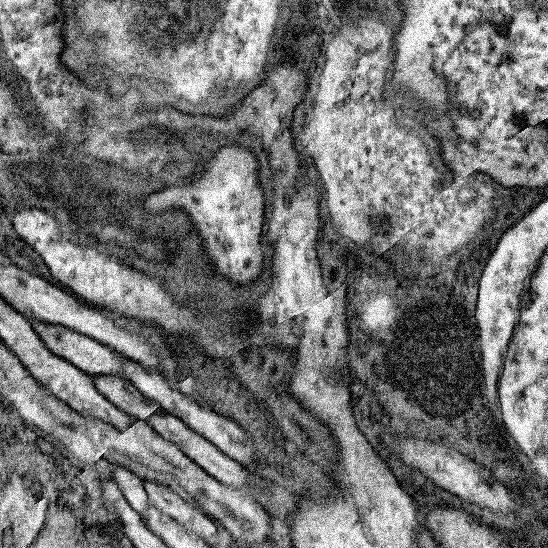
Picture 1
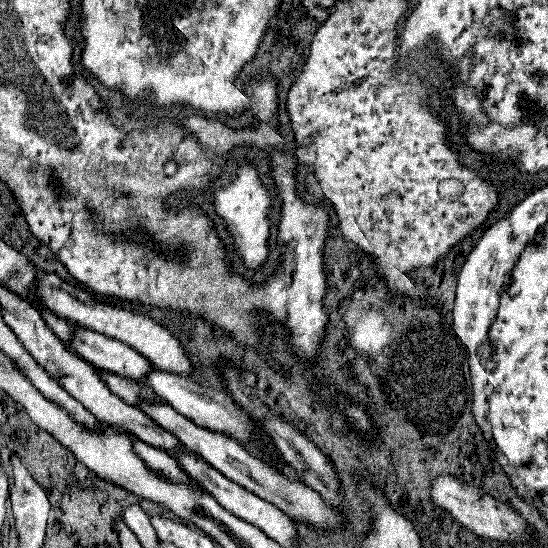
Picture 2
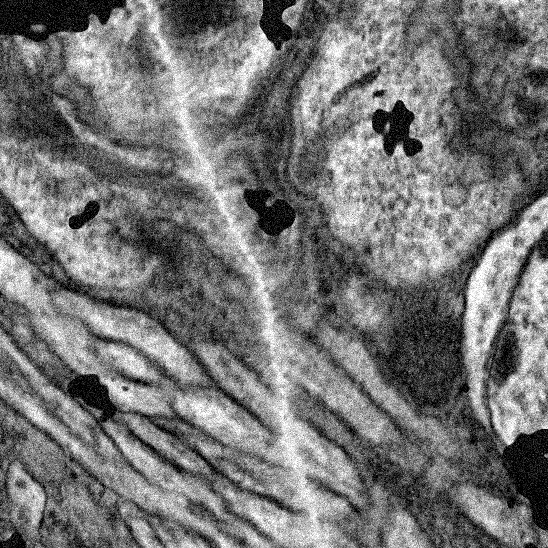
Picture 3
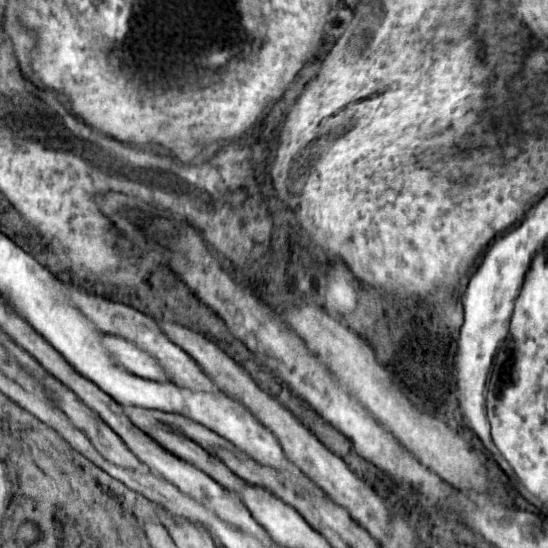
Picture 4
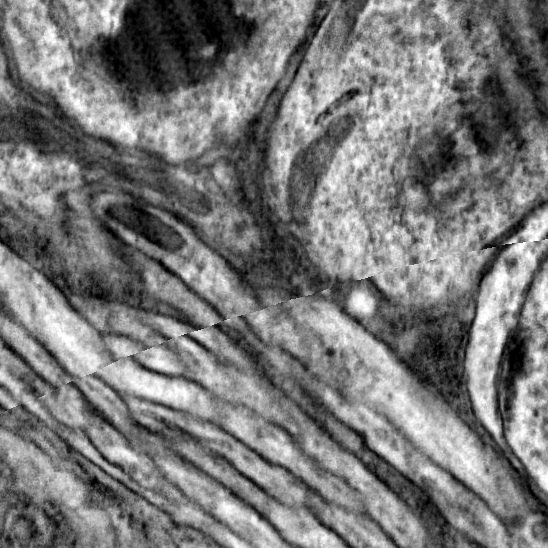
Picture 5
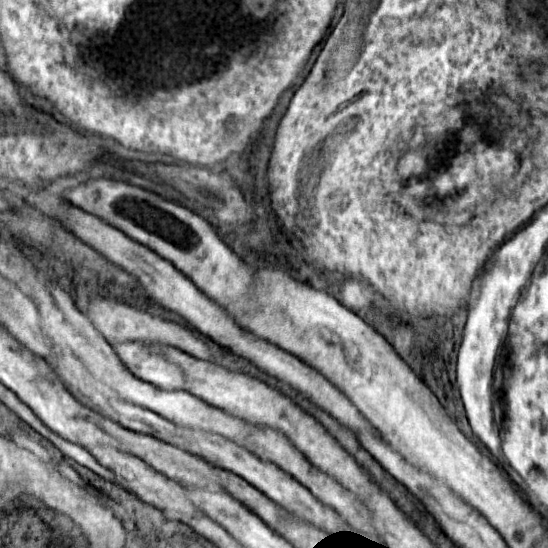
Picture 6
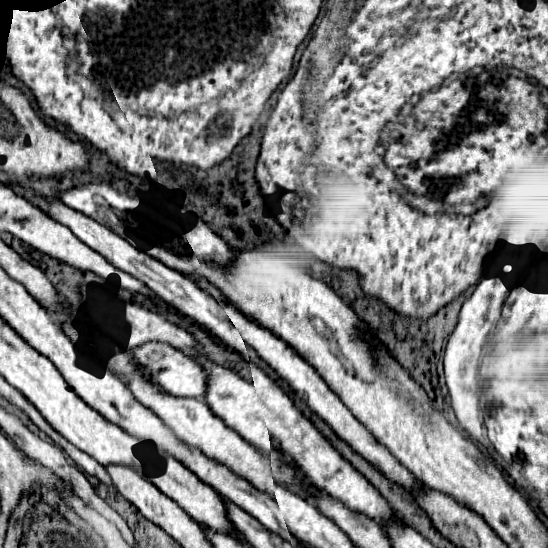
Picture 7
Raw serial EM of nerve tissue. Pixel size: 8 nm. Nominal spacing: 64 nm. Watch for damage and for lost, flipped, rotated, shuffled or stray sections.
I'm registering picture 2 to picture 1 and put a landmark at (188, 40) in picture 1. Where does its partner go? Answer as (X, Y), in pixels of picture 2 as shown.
(183, 11)

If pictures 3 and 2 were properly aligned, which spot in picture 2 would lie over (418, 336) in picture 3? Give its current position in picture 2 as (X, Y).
(422, 356)

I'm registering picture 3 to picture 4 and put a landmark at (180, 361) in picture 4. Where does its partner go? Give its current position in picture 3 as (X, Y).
(186, 363)

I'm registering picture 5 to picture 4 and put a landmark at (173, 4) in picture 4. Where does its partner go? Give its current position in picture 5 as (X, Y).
(166, 0)

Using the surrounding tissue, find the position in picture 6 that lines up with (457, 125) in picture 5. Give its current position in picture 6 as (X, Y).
(462, 124)

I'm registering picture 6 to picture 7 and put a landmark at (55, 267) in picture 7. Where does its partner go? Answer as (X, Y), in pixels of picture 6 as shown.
(47, 264)

